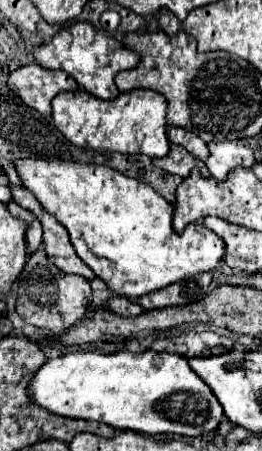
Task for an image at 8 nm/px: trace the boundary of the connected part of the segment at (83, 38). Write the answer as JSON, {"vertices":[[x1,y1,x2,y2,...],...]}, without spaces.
{"vertices":[[72,22,64,26,48,44,42,44,34,50,34,58,44,68,64,70,72,74,84,90,102,100,114,100,118,96,114,76,120,70,130,70,138,64,138,54,134,50,126,48,116,38,108,36,104,30,96,30,88,22]]}

